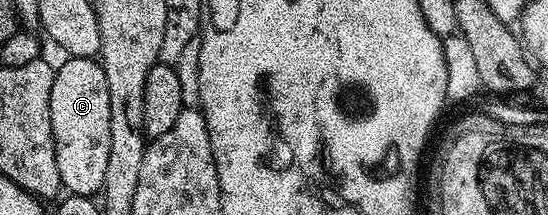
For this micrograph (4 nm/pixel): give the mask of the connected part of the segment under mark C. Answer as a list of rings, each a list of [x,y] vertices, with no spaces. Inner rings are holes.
[[[71,56],[57,65],[52,82],[52,98],[50,99],[50,117],[52,118],[52,138],[56,150],[56,170],[60,170],[62,187],[67,193],[75,196],[97,197],[104,186],[104,174],[108,167],[108,146],[112,142],[112,110],[108,106],[108,78],[104,78],[104,70],[97,59],[89,56]]]

